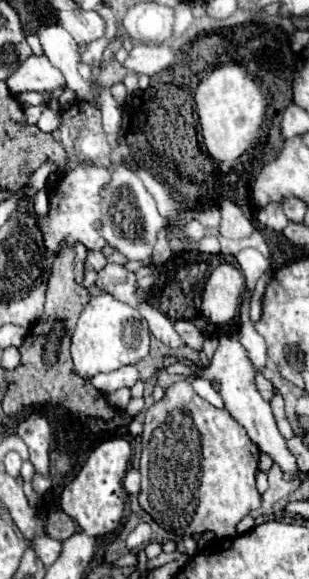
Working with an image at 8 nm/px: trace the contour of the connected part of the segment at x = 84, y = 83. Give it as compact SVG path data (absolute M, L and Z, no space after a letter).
M52 23L42 25L38 29L38 37L48 61L66 77L68 89L74 89L78 99L84 99L96 107L94 91L90 89L92 69L80 63L80 57L76 53L76 41L72 39L72 35L68 35L68 31L64 31L64 27L60 27L58 23Z

